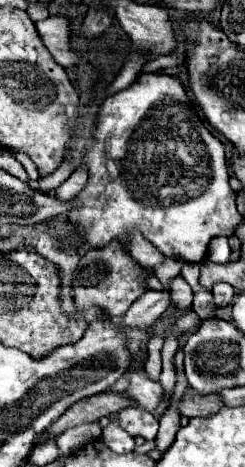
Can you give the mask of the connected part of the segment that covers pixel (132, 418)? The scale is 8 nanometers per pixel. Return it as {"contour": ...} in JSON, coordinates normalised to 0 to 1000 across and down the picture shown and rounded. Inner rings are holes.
{"contour":[[[506,874],[482,882],[490,912],[531,934],[580,934],[592,942],[633,940],[649,919],[649,904],[624,887],[580,874]]]}

